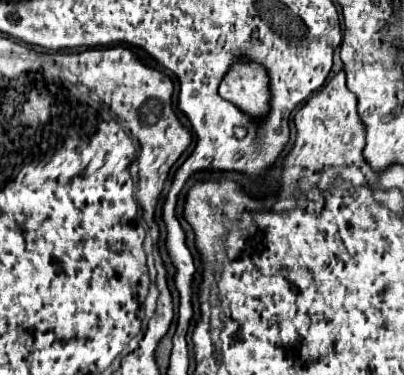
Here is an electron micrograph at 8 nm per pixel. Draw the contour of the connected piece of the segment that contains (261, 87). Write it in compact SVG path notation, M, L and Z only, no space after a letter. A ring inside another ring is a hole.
M236 64L220 84L220 96L228 102L234 102L240 110L252 116L264 116L268 110L268 76L266 70L258 64Z

